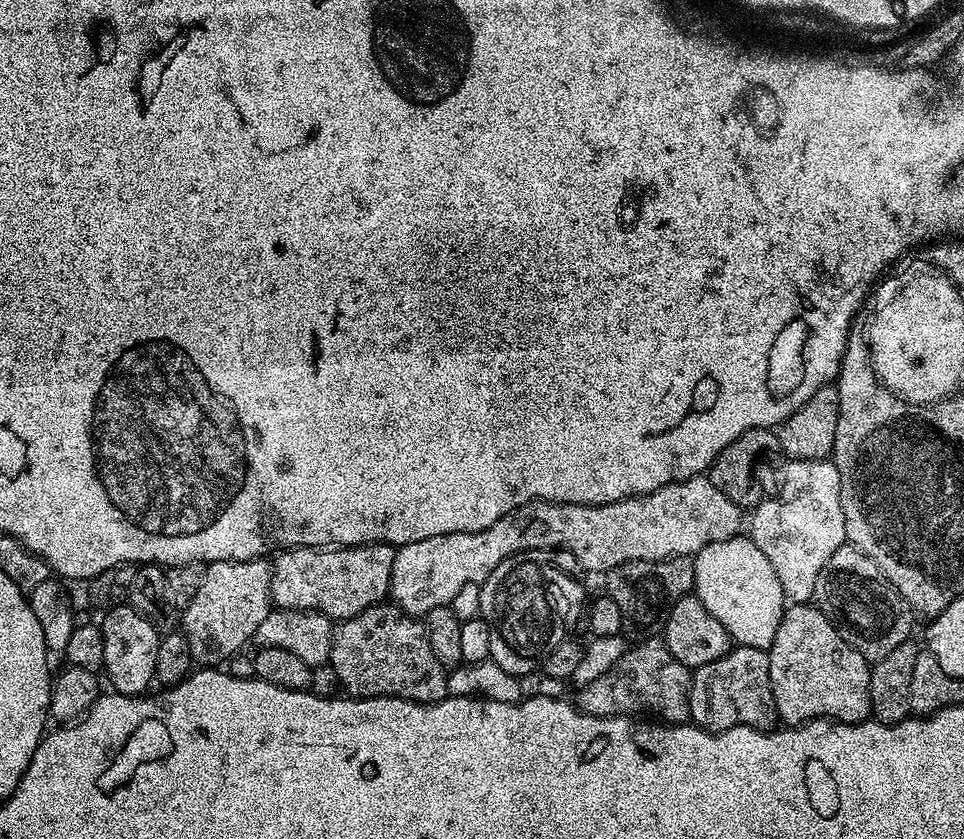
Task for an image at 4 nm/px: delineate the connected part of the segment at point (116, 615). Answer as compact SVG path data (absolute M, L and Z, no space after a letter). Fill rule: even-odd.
M125 602L116 608L111 608L103 613L100 633L102 634L102 654L104 655L103 675L108 675L108 680L113 684L115 691L121 696L139 696L153 687L158 666L158 646L162 633L143 616L137 608Z

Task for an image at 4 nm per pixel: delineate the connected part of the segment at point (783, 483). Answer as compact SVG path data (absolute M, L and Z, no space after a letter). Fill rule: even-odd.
M831 459L788 460L780 468L780 485L771 496L761 500L751 513L750 538L774 566L785 601L809 603L822 566L848 538L846 518L842 518L840 475Z

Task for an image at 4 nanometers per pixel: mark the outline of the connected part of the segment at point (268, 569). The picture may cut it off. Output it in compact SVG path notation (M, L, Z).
M261 558L259 560L213 560L205 567L204 577L202 578L202 586L198 586L198 594L194 594L191 602L182 610L182 631L186 642L190 646L190 654L193 661L200 666L220 666L241 651L240 648L247 640L251 641L255 637L258 625L266 618L268 612L273 611L274 605L272 603L272 565L267 559Z

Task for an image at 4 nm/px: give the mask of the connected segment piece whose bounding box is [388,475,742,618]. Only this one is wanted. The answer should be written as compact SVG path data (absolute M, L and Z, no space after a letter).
M707 475L689 480L675 480L645 496L631 496L609 504L553 504L551 500L533 500L531 504L506 514L494 526L477 532L438 534L434 538L422 538L422 542L401 544L396 548L394 566L390 574L391 603L406 614L422 618L438 606L451 605L454 594L467 584L483 584L484 580L506 558L519 552L539 548L565 548L580 563L585 573L608 573L611 568L625 564L627 560L668 560L671 556L695 557L710 542L722 542L741 531L742 510L718 486L708 481Z

